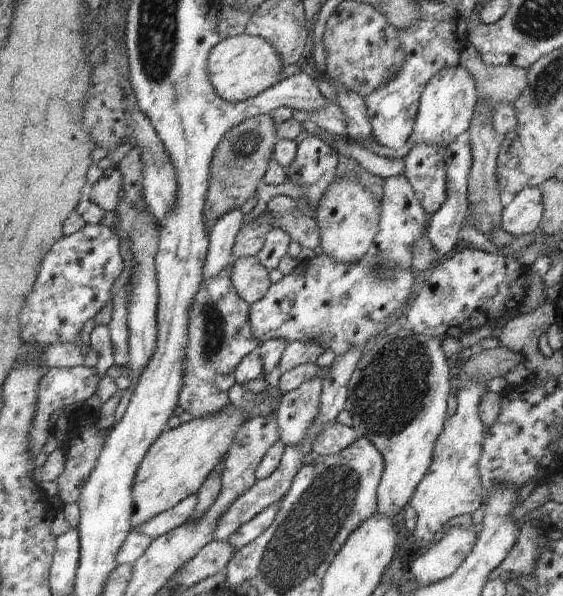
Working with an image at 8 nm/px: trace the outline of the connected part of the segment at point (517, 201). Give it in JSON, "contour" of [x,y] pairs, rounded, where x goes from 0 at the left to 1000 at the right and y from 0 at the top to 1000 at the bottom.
{"contour":[[[933,314],[895,342],[888,381],[909,394],[943,394],[957,386],[963,356],[961,320],[956,314]]]}

